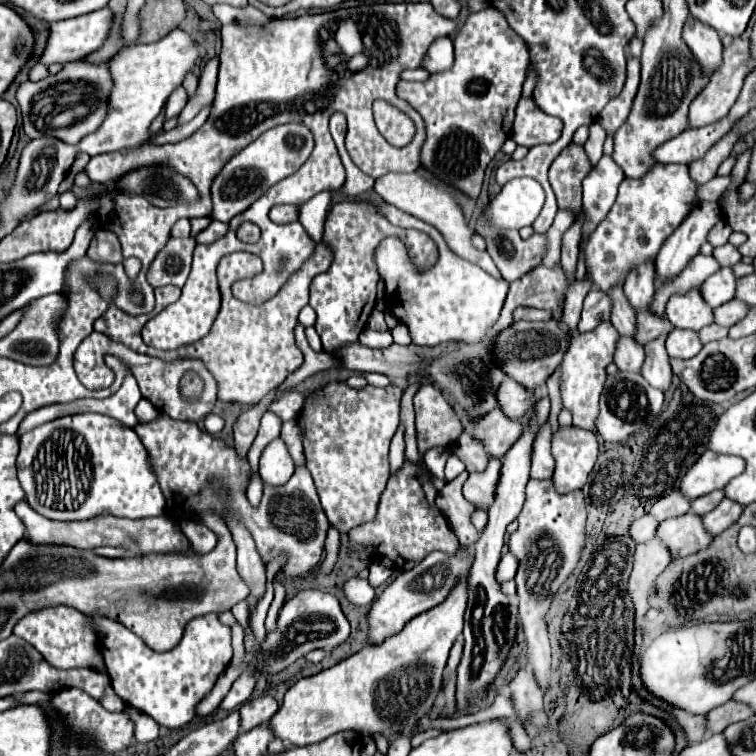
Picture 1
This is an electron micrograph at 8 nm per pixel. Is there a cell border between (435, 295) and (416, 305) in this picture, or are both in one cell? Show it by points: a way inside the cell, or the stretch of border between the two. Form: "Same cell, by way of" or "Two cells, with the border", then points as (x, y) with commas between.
Same cell, by way of (426, 308)

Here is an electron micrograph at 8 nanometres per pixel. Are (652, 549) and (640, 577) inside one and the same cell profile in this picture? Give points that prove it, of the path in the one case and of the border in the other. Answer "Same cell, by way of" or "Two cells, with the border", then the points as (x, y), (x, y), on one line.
Same cell, by way of (648, 563)

